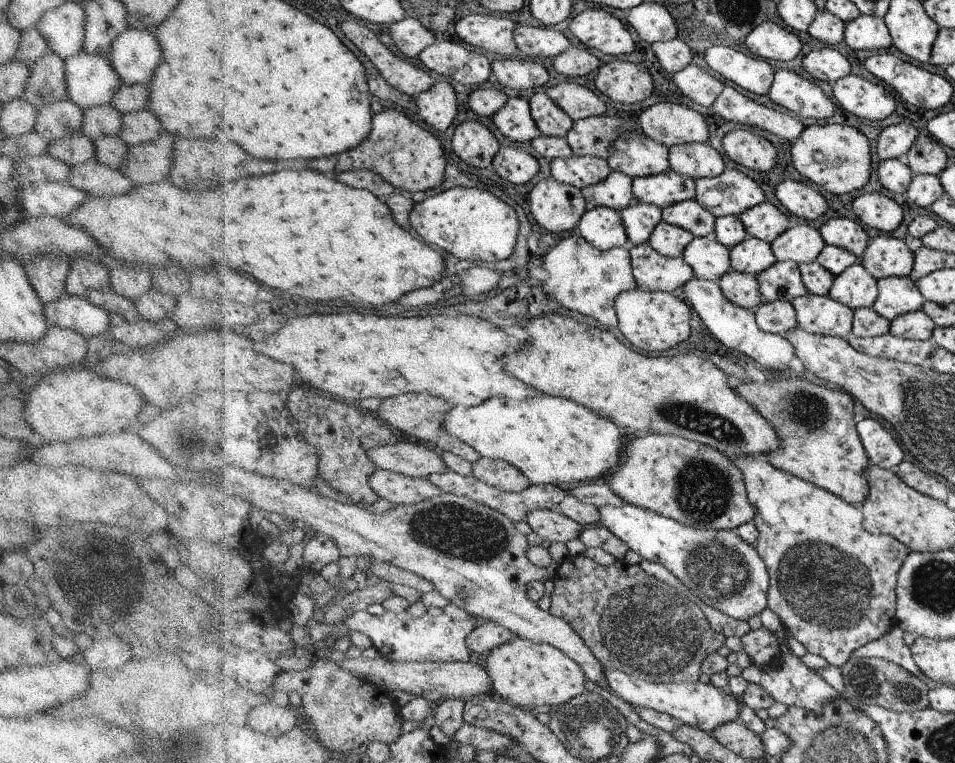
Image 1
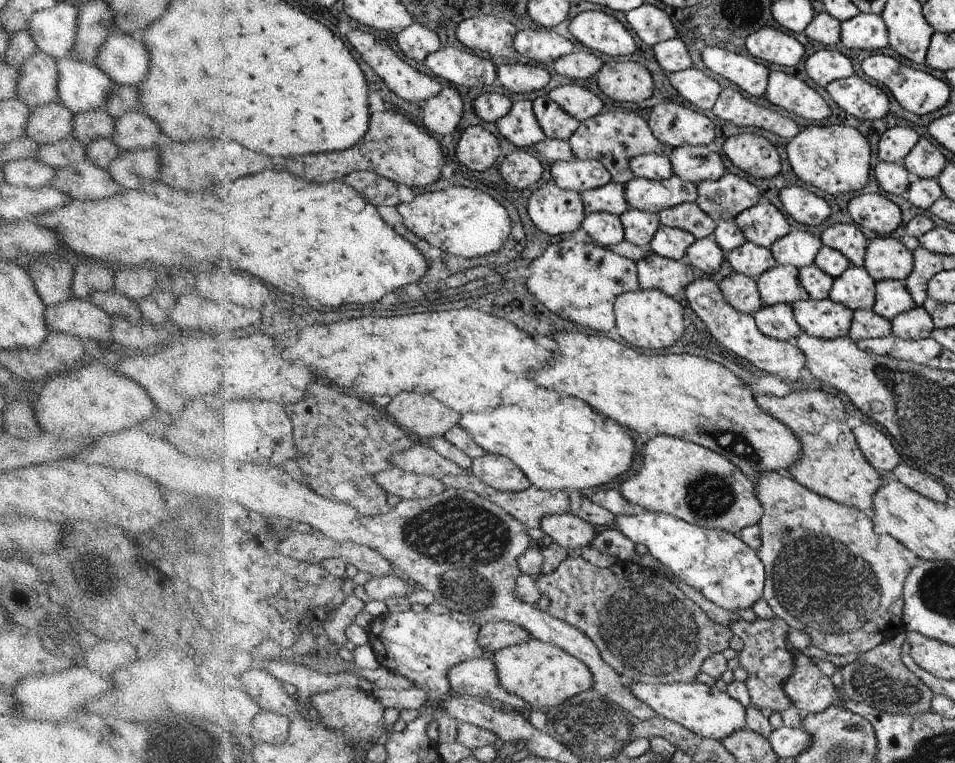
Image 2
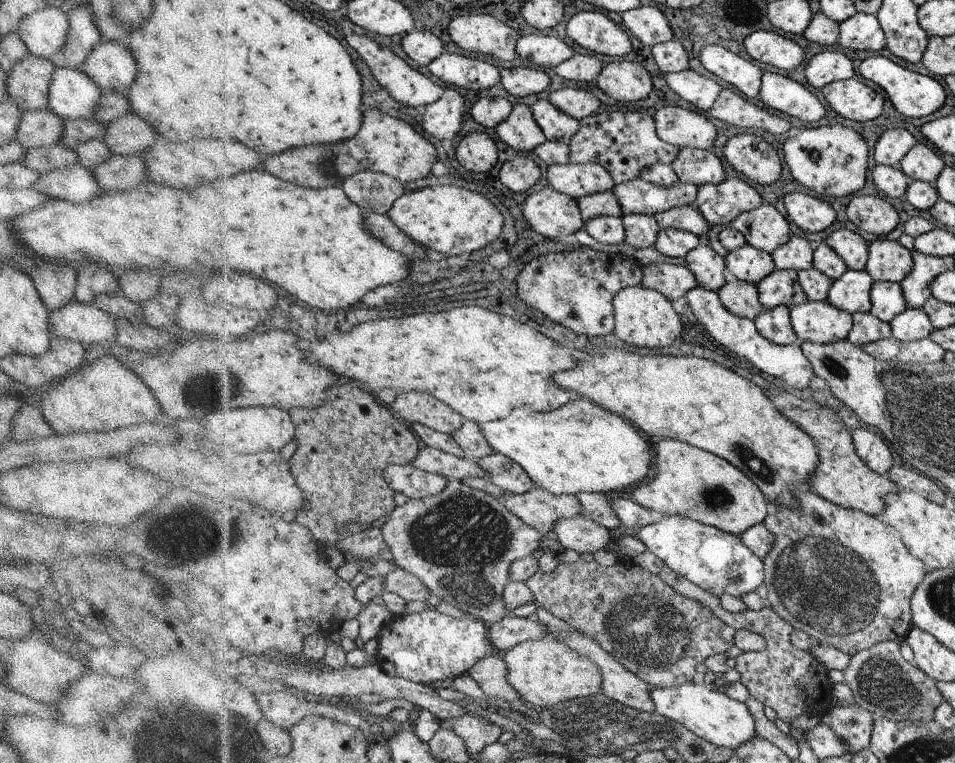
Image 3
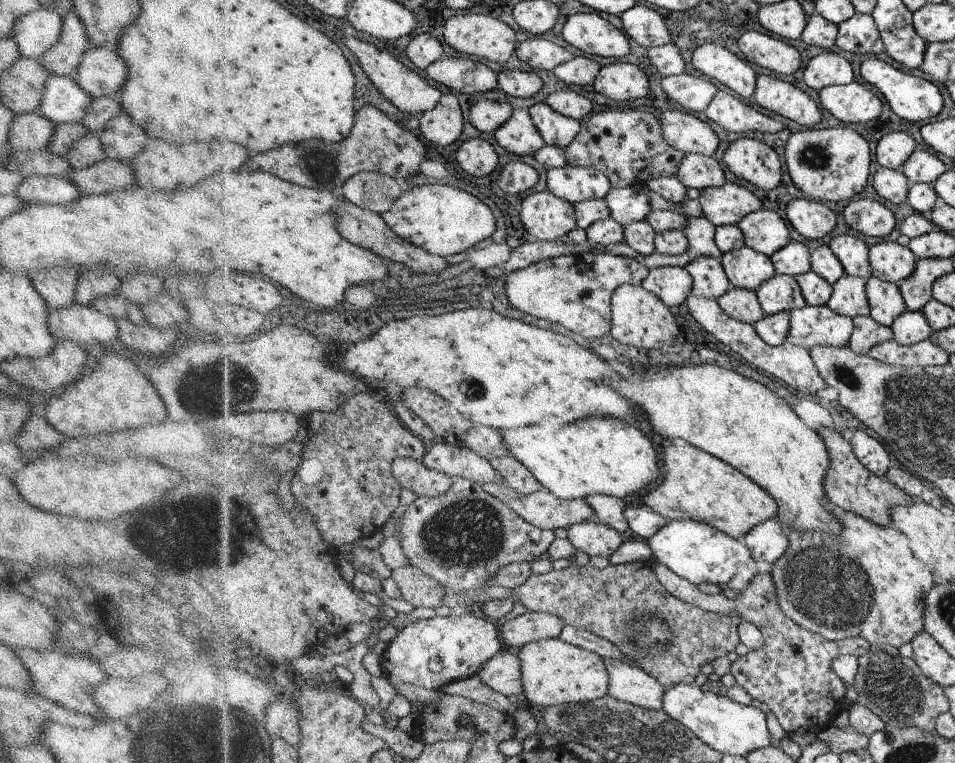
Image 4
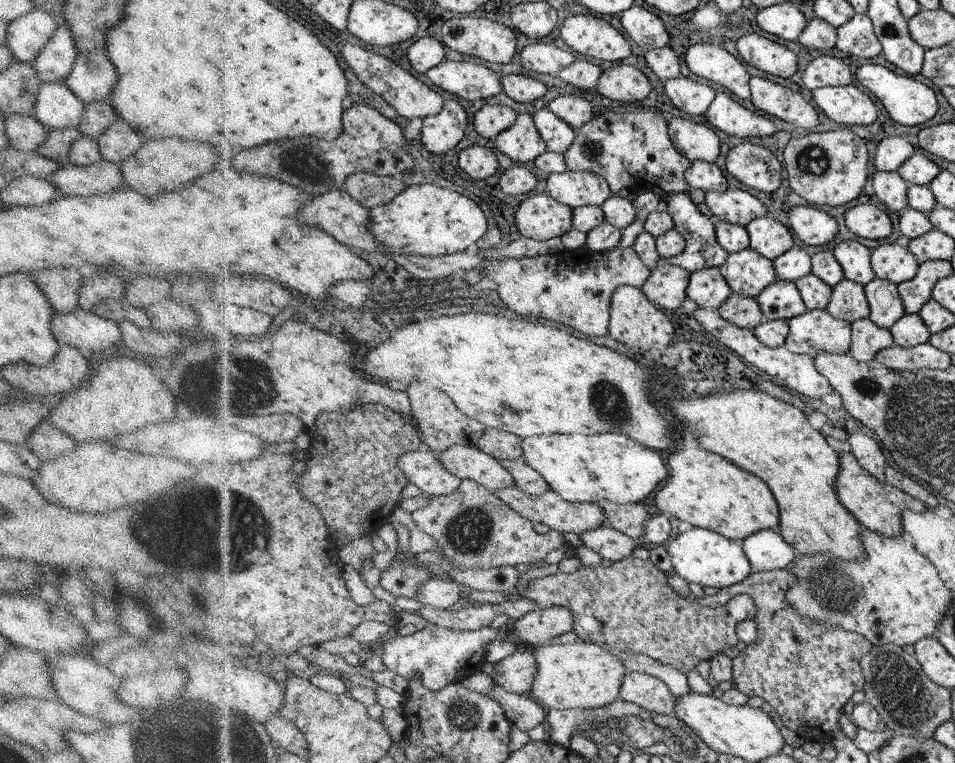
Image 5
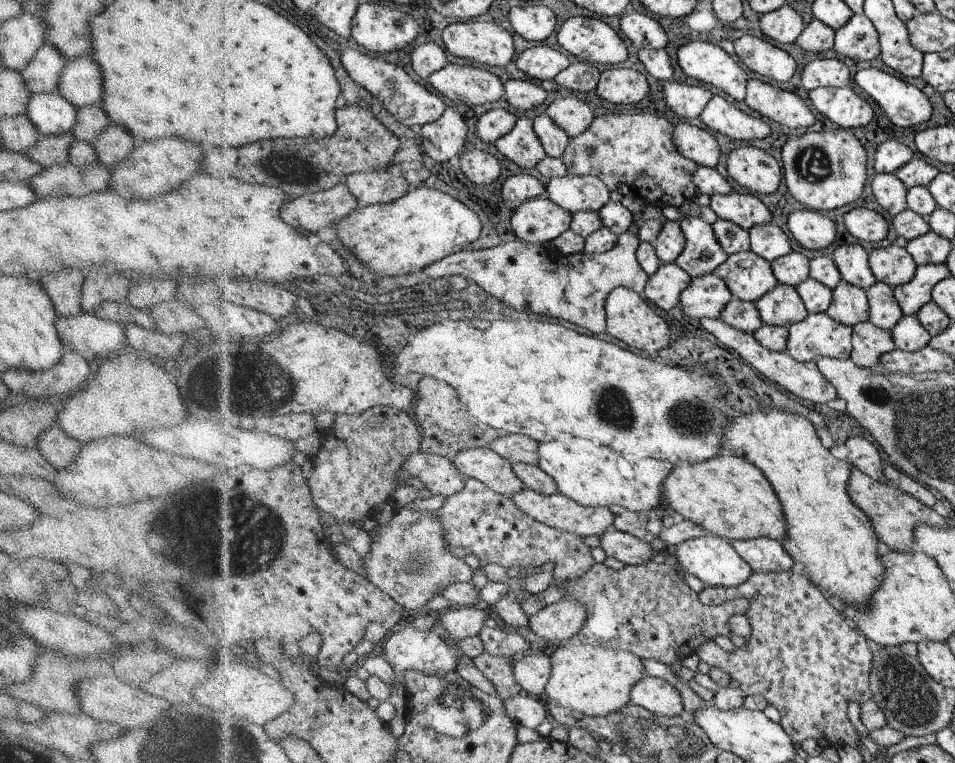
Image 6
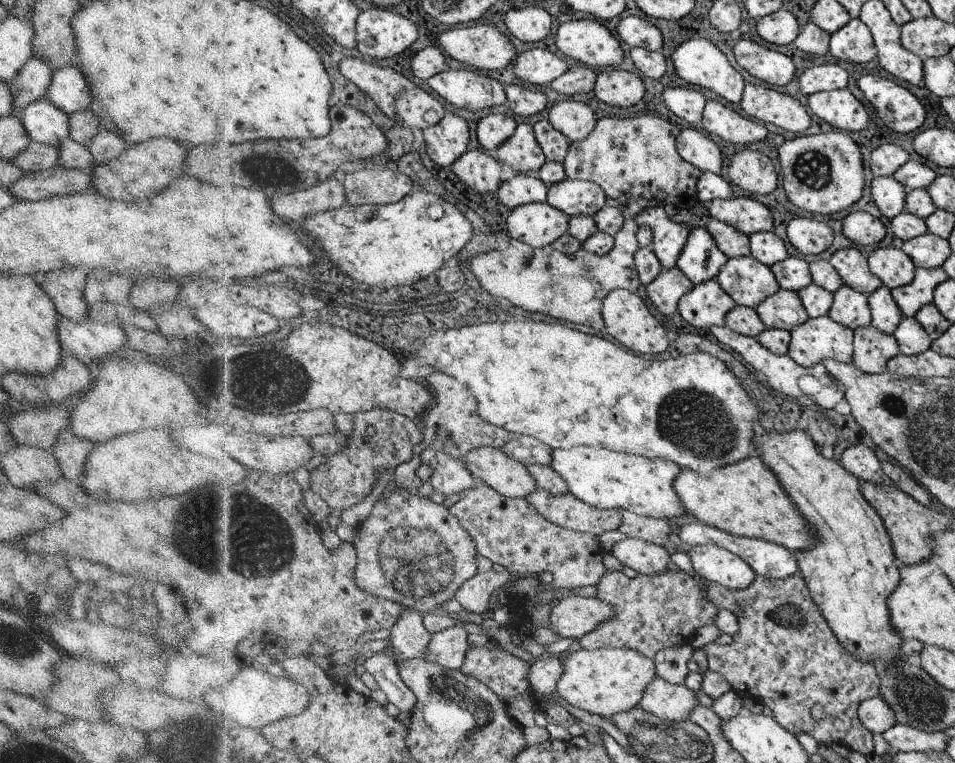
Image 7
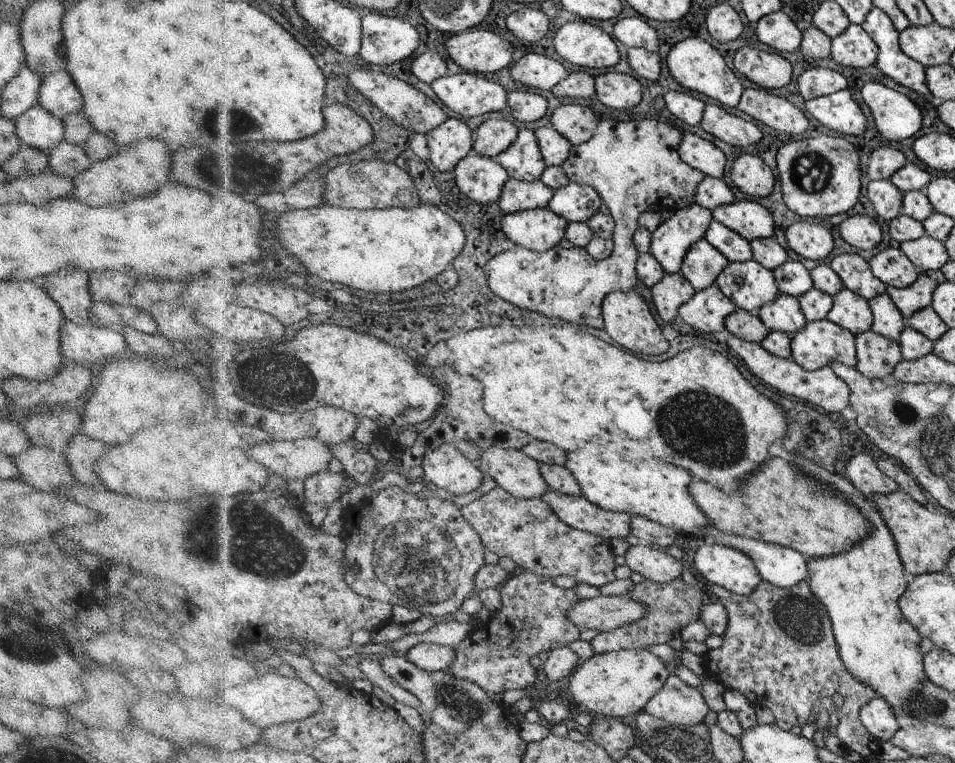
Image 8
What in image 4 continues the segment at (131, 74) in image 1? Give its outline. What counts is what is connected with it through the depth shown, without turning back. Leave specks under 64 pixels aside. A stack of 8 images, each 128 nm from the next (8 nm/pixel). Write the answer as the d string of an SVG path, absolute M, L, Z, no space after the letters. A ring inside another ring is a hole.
M90 47L82 56L73 79L91 99L117 97L128 74L124 60L114 47Z

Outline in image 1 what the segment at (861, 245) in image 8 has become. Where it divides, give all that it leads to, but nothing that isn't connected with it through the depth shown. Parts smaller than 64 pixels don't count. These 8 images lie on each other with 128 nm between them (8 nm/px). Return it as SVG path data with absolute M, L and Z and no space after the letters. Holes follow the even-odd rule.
M874 191L854 200L854 214L862 224L880 232L892 232L902 222L902 208L898 203Z

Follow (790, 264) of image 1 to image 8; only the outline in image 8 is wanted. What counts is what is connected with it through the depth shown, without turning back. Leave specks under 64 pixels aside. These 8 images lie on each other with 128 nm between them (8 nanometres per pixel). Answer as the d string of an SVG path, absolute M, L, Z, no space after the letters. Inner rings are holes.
M779 293L779 298L774 303L760 307L757 313L772 331L787 332L793 336L807 326L798 297L789 294Z

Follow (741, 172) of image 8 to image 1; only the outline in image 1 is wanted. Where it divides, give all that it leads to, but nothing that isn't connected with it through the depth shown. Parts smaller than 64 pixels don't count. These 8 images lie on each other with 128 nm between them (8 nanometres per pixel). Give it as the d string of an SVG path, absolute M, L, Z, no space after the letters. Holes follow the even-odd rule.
M744 128L726 134L722 148L730 160L756 172L766 172L776 164L776 150L772 143Z

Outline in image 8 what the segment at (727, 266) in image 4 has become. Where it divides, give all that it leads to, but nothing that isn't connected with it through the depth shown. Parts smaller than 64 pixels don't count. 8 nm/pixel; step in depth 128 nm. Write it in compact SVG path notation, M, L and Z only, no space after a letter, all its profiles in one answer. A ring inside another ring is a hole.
M754 259L729 262L715 285L734 301L738 310L751 313L758 312L768 303L774 303L780 293L774 272Z

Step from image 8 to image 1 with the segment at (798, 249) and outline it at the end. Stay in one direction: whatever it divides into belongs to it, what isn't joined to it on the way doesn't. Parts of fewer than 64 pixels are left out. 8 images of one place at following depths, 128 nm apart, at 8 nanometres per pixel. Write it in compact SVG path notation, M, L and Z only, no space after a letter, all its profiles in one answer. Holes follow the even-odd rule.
M786 180L776 186L776 198L782 206L803 220L816 220L828 208L822 194L818 194L810 184L796 180Z

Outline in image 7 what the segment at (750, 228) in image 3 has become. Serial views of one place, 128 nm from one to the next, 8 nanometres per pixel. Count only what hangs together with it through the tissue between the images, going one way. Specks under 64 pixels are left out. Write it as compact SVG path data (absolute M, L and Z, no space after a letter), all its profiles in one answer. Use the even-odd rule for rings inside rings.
M757 232L749 235L751 255L769 267L782 262L788 256L788 248L774 232Z

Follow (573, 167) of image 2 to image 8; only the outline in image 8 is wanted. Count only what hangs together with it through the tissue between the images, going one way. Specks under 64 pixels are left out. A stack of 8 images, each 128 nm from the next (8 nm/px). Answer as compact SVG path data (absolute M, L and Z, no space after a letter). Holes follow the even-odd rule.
M569 182L554 191L548 208L569 223L581 223L590 220L600 210L602 203L591 186Z

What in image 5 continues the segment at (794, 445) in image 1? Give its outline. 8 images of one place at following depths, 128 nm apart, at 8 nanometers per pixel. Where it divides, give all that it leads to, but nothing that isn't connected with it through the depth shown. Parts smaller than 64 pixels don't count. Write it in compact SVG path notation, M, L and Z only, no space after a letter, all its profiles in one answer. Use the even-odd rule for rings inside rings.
M842 452L840 460L842 461L842 470L837 481L839 500L843 502L844 508L857 517L860 524L868 530L880 533L880 536L900 538L905 536L903 530L905 512L910 510L910 512L920 513L929 509L928 504L924 501L916 500L913 496L896 488L895 485L880 481L877 477L872 476L851 452Z

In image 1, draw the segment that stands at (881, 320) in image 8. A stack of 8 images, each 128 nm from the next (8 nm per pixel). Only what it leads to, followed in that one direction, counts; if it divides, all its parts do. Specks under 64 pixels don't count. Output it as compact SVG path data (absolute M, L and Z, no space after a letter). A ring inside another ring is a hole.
M888 277L879 280L879 299L872 308L880 316L894 320L898 316L922 310L925 298L908 277Z

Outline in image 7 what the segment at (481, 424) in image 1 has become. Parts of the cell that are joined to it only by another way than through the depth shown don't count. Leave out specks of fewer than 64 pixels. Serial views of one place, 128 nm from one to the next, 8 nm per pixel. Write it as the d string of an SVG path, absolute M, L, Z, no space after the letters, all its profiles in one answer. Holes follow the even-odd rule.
M575 446L574 448L553 449L551 467L556 470L567 481L570 492L597 509L623 509L634 514L650 518L670 519L682 516L687 513L687 508L675 489L676 480L683 472L672 461L650 460L648 457L626 454L626 452L604 452L604 450L594 450L592 446Z

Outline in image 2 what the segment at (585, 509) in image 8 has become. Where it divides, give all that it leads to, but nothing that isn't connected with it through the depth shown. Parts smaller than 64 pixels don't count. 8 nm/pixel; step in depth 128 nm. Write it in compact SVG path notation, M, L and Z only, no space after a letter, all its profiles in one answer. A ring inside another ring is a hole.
M467 472L464 475L445 476L442 480L448 488L468 489L469 491L478 493L482 497L487 497L488 500L494 501L500 508L511 513L516 520L526 525L527 528L539 528L540 523L542 523L547 516L570 513L571 496L569 491L542 490L534 486L530 486L526 490L520 492L499 491L485 482L482 482L482 480L472 473L468 474Z

